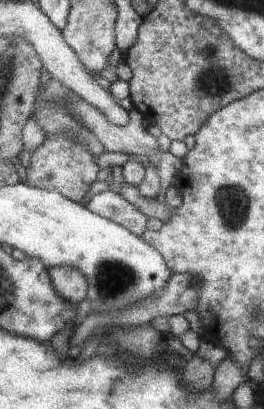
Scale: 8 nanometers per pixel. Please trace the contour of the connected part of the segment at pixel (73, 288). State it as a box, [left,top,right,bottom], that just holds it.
[50,266,89,306]

